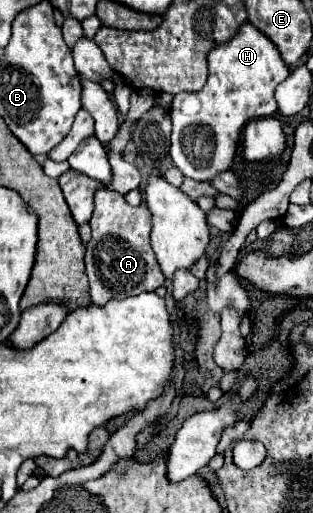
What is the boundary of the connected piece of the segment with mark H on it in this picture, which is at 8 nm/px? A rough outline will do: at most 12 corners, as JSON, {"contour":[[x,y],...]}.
{"contour":[[250,22],[208,54],[200,92],[174,96],[170,158],[228,170],[242,128],[276,112],[290,74]]}

